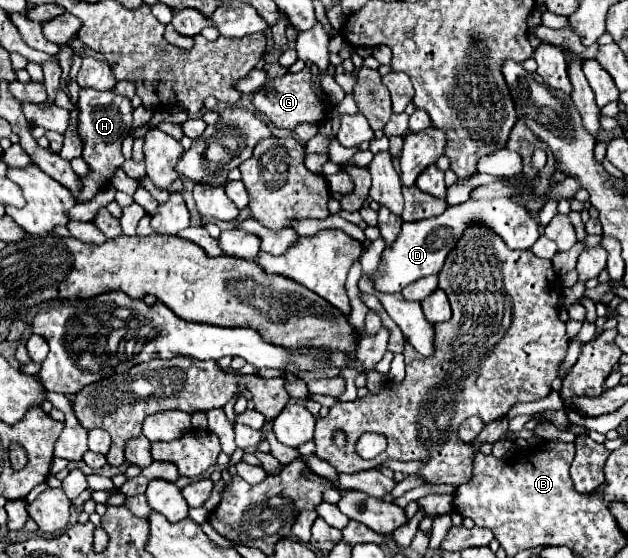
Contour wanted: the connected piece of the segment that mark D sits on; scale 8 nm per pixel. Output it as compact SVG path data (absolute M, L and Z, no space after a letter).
M468 199L466 203L448 207L438 217L432 217L426 221L402 223L402 231L400 231L398 239L394 241L394 245L390 249L386 249L382 253L380 267L374 277L376 289L380 289L384 293L398 293L408 283L414 283L428 275L438 275L450 249L458 243L458 239L462 237L462 231L466 231L470 225L488 227L492 233L500 235L500 239L508 245L508 249L532 247L536 243L536 239L540 237L538 221L522 205L516 205L516 201L512 201L512 199L492 199L492 201Z

